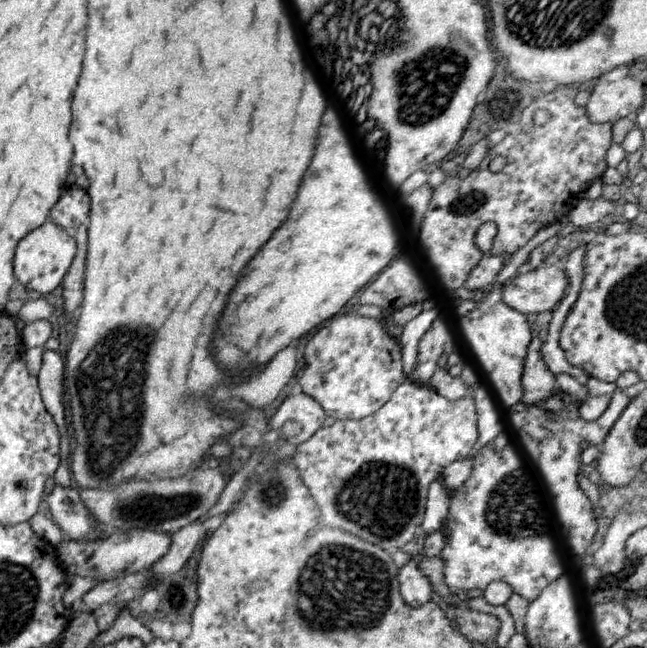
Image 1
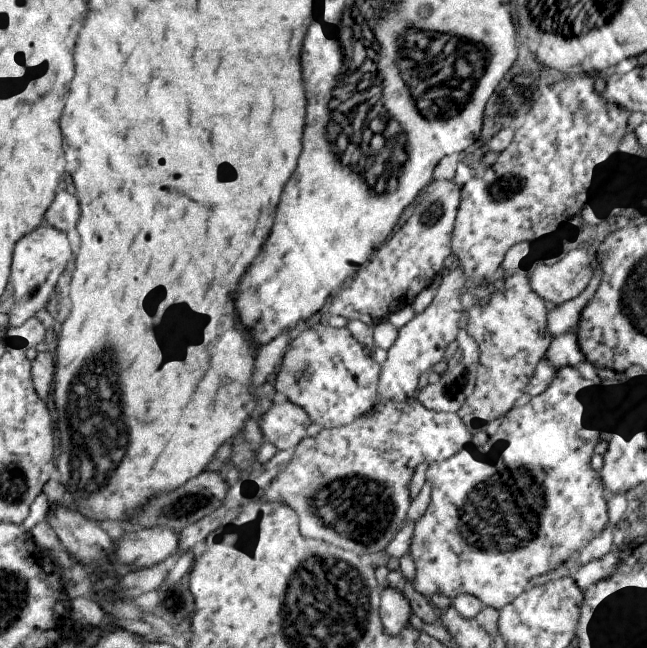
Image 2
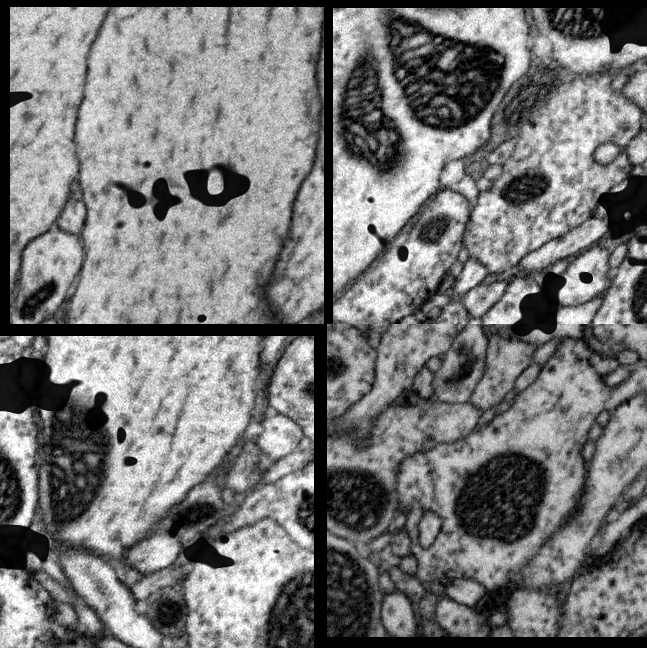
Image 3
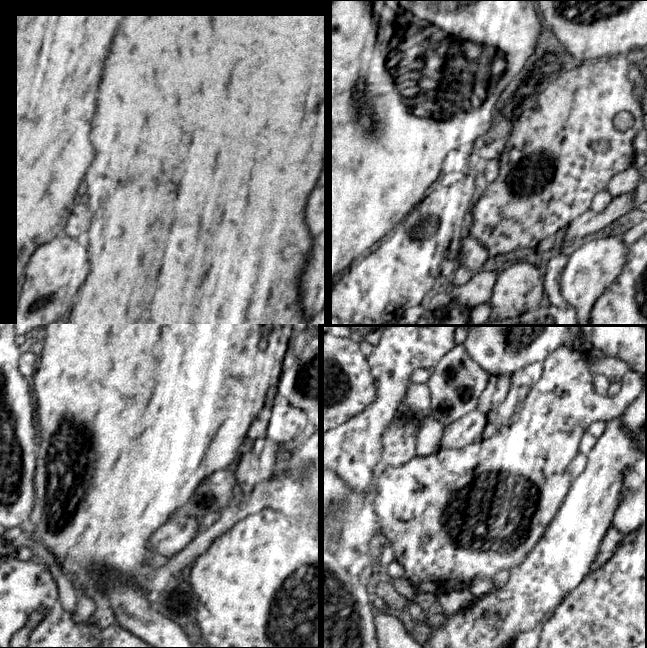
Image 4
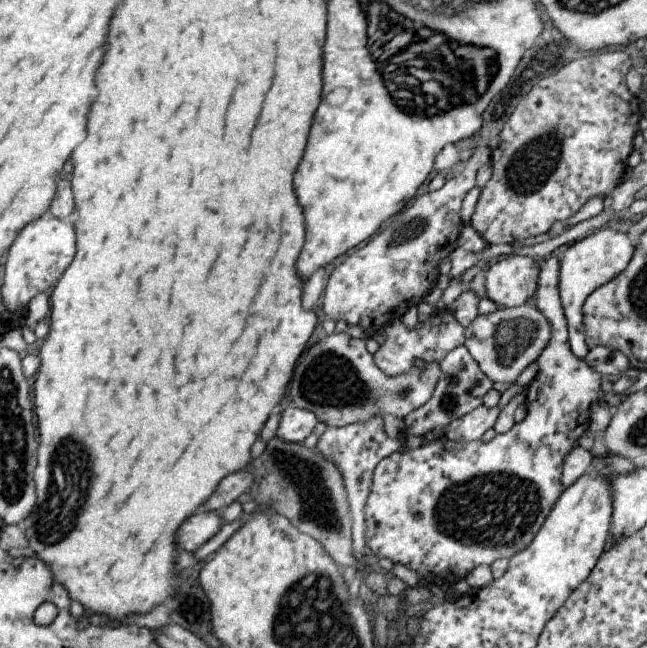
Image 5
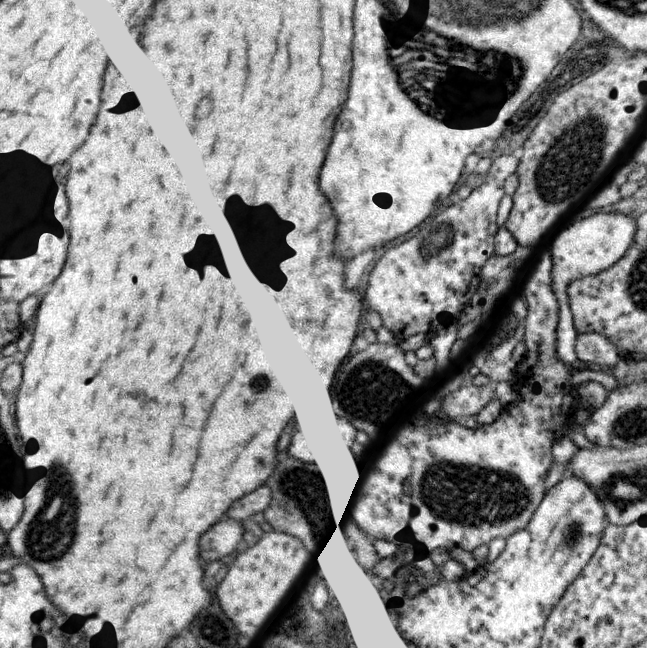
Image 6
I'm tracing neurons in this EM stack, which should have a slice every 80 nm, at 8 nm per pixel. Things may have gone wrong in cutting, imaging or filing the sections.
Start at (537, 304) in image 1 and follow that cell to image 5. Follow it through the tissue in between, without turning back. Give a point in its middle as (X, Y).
(596, 259)

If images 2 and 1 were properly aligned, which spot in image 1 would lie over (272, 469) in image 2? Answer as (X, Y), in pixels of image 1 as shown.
(288, 462)

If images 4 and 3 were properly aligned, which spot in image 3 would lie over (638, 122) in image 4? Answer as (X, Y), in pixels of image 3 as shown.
(639, 129)

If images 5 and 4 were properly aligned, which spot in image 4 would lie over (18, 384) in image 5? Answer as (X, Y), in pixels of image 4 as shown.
(12, 382)

